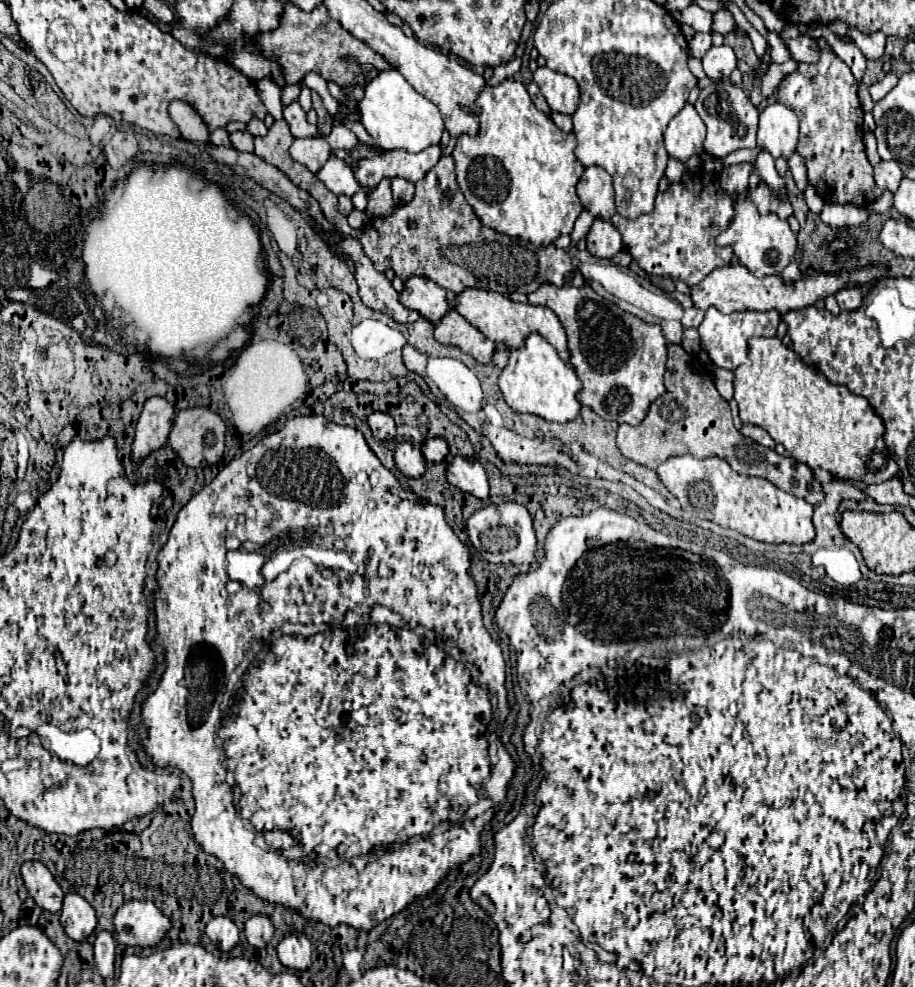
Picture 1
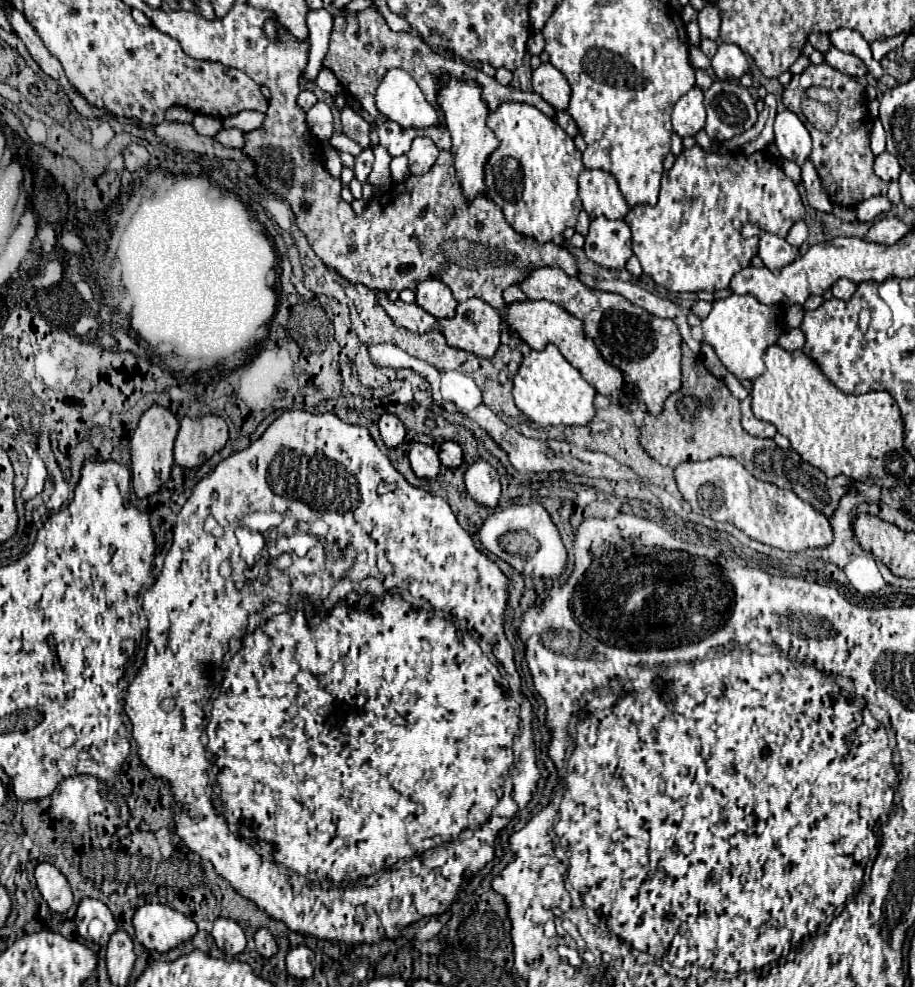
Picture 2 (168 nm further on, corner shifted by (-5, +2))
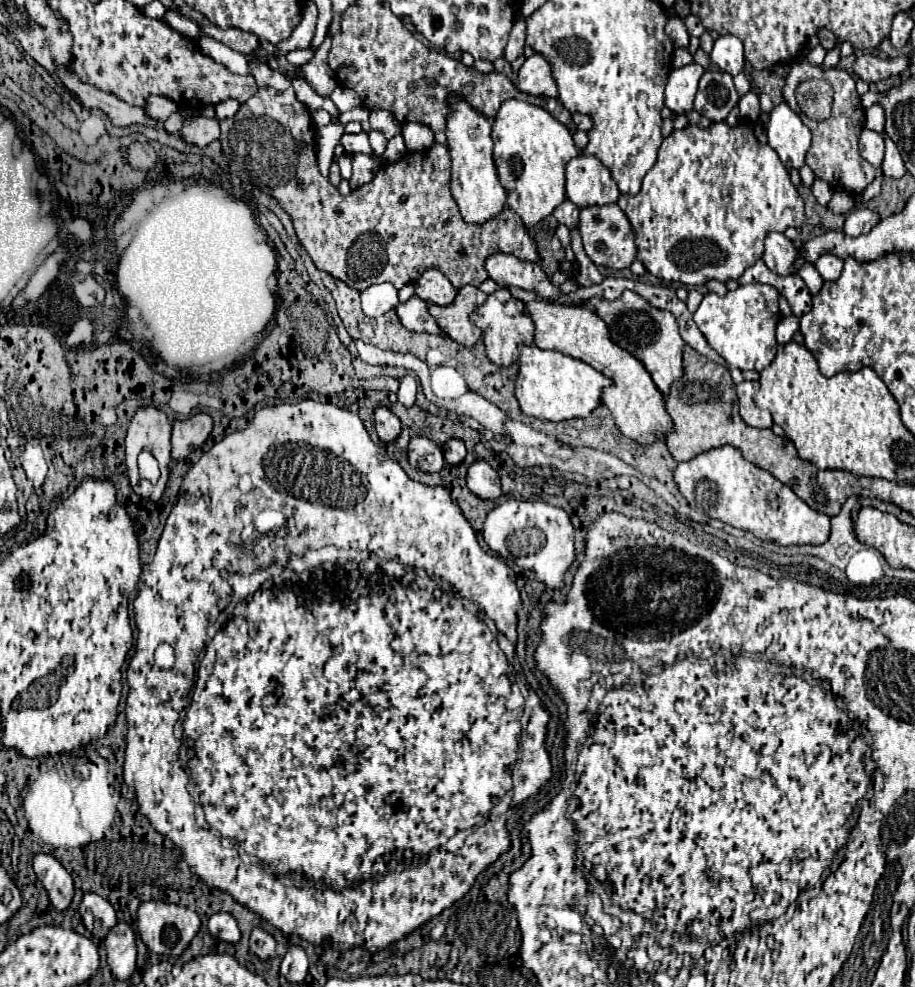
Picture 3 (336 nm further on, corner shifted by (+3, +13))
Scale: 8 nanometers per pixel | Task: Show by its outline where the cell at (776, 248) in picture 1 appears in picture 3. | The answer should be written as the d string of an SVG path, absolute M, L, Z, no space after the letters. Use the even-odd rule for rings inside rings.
M780 232L768 234L766 238L766 248L764 248L764 256L762 260L766 262L766 266L780 274L780 276L788 276L788 274L796 274L794 262L798 260L798 248Z

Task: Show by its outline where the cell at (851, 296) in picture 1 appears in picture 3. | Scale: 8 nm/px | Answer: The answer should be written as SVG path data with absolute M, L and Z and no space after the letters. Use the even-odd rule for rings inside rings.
M824 252L816 262L814 262L816 270L822 274L824 280L838 280L840 274L842 274L842 266L844 266L844 260L838 258L836 254L830 254L830 252Z

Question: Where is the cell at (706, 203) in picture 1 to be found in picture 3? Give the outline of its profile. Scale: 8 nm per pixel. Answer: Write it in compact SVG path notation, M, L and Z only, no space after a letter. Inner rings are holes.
M722 120L722 122L712 122L708 128L688 124L682 130L674 130L668 138L664 138L660 152L658 152L658 160L652 166L652 170L644 176L640 192L634 194L634 196L622 194L618 198L618 204L624 210L624 214L628 216L630 224L636 232L636 246L638 246L636 258L646 266L646 270L650 274L654 274L654 276L658 276L666 282L678 282L678 284L684 284L684 286L704 286L708 280L720 280L720 282L738 280L746 268L754 266L754 262L762 258L764 238L770 232L784 232L790 226L800 228L804 224L804 200L800 198L798 190L790 182L788 170L782 166L782 162L778 162L778 154L774 154L774 150L768 146L768 136L766 136L764 124L752 122L752 120L740 120L736 126L730 126Z

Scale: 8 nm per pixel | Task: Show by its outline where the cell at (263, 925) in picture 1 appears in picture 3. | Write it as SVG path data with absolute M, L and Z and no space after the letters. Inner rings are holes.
M262 928L252 930L252 934L250 934L250 952L252 954L256 954L260 960L268 960L274 956L274 948L276 948L276 942L268 932L264 932Z

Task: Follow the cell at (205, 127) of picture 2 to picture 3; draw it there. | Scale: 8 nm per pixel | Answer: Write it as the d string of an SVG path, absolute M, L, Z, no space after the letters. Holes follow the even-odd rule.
M174 112L166 122L164 122L164 130L168 132L168 134L174 134L174 132L180 132L180 128L182 128L182 122L184 122L184 116L182 114L178 114L178 112Z

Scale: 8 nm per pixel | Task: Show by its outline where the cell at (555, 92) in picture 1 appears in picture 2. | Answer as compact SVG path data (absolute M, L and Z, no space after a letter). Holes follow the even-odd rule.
M542 63L534 75L532 75L532 87L536 93L542 95L544 101L548 101L552 107L556 109L568 109L570 103L570 83L566 81L566 77L552 67L550 63Z

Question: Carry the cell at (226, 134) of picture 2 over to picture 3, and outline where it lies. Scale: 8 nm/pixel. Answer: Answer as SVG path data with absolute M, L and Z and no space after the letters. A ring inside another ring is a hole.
M194 116L194 118L186 118L184 120L184 126L180 130L180 138L186 142L186 144L192 144L192 146L208 146L210 142L218 140L218 120L212 120L212 118L206 118L206 116Z

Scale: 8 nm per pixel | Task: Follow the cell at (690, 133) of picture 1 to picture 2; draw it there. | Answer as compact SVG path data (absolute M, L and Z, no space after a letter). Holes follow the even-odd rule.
M698 87L690 89L672 111L672 129L684 139L694 137L706 125L706 109L702 103L702 91Z

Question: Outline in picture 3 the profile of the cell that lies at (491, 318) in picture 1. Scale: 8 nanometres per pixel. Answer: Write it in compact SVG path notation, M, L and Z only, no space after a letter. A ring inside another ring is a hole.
M534 300L526 304L528 314L536 324L536 346L544 350L558 350L572 358L578 358L592 368L600 370L608 376L614 384L604 390L602 402L612 412L618 430L634 440L640 446L650 446L656 440L664 440L668 432L672 432L672 418L666 412L666 402L662 392L652 382L652 376L644 368L644 364L630 354L628 350L620 348L612 338L606 322L596 314L590 312L588 306L562 306L556 302Z

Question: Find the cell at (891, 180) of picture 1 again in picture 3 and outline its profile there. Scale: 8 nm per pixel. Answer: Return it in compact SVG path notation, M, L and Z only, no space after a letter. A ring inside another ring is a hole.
M864 128L858 138L858 148L860 148L860 156L864 160L868 160L872 166L880 168L880 164L884 160L884 142L878 132Z

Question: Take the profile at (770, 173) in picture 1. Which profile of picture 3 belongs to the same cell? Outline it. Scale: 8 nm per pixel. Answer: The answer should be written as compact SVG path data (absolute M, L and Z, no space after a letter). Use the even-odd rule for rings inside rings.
M748 92L740 98L740 114L744 118L750 118L750 120L758 120L760 116L760 104L758 104L758 96L754 92Z

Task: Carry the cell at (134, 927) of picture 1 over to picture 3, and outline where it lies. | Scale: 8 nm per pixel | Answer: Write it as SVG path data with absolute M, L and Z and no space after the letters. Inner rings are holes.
M144 902L138 908L138 930L140 930L140 938L142 942L156 954L162 956L172 956L178 958L192 942L192 938L198 934L200 930L200 918L196 912L178 906L178 904L168 904L168 902Z

